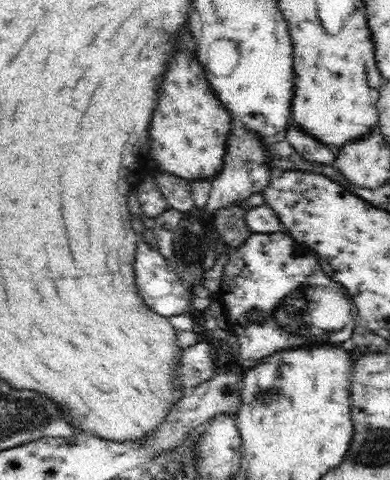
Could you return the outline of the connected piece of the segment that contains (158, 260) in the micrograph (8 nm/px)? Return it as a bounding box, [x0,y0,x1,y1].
[136,241,191,317]

